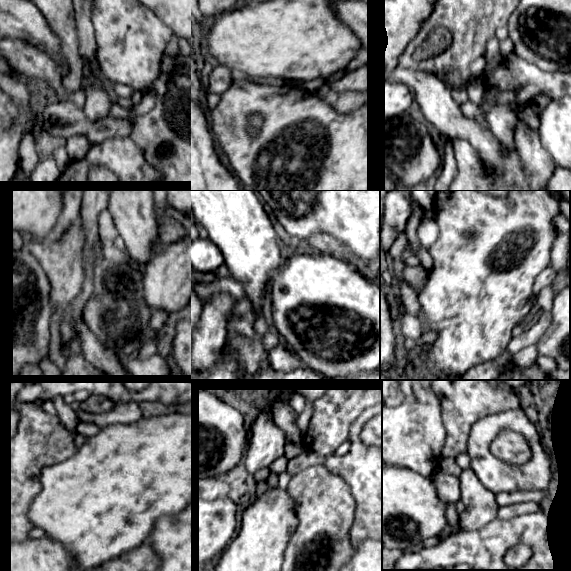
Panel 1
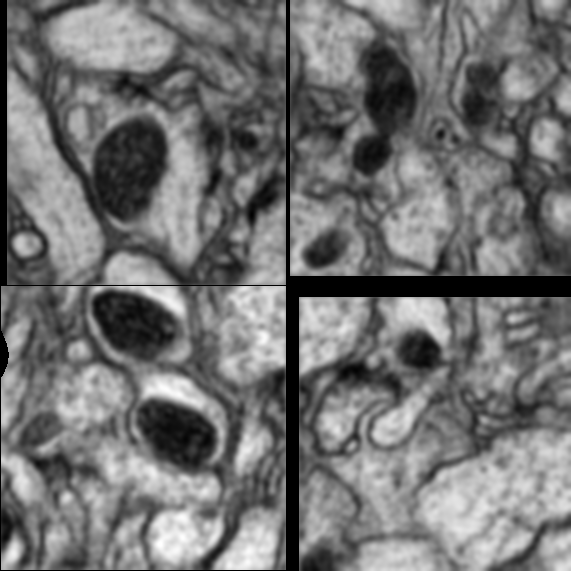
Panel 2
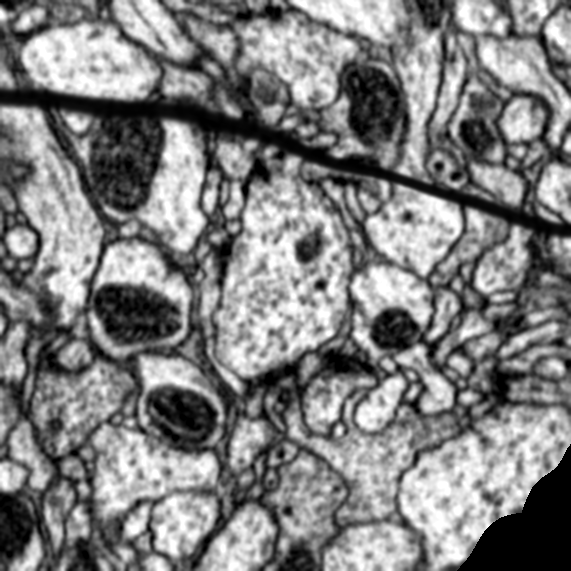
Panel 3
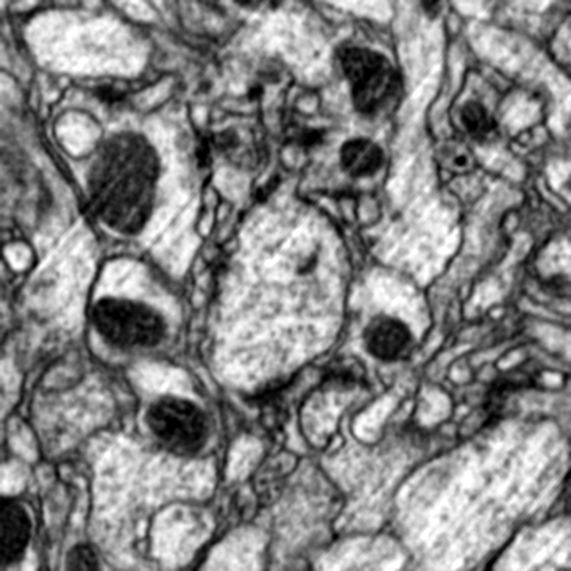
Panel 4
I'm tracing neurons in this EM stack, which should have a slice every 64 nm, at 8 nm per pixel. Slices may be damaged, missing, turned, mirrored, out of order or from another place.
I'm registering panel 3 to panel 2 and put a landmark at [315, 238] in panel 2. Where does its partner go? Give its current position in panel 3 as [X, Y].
[303, 228]

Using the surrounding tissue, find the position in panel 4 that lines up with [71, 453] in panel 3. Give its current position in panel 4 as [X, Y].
[70, 459]

